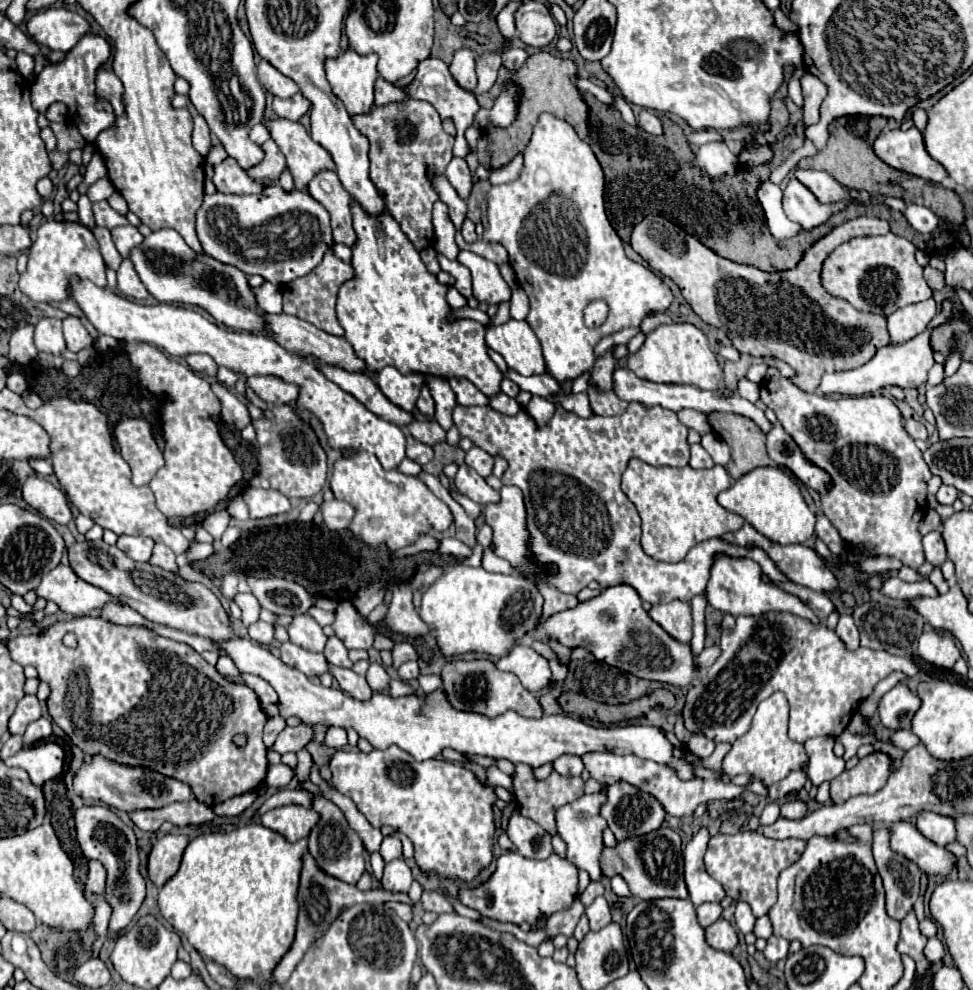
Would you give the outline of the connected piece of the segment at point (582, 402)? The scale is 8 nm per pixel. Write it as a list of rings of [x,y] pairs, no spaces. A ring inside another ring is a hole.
[[[582,392],[582,394],[558,394],[558,396],[552,396],[550,400],[560,402],[568,412],[574,412],[582,418],[592,416],[592,408],[590,408],[590,400],[588,400],[586,392]]]

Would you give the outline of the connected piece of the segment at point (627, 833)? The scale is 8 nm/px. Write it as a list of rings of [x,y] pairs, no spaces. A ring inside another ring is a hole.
[[[618,782],[608,786],[608,802],[602,808],[602,816],[608,820],[608,828],[614,832],[616,840],[622,842],[658,830],[666,812],[652,794]]]

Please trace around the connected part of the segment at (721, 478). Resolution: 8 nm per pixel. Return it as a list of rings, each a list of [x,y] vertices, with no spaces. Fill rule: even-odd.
[[[632,458],[622,476],[622,490],[642,518],[642,550],[660,562],[680,562],[692,546],[740,530],[744,518],[724,510],[716,502],[716,494],[728,486],[730,474],[724,466],[692,470],[690,466],[650,466],[638,458]]]

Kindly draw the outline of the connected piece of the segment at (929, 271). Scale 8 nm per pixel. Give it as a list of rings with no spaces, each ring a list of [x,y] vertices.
[[[926,266],[926,268],[924,268],[924,278],[928,280],[928,286],[930,286],[932,290],[942,290],[942,288],[944,288],[944,272],[940,272],[938,268]]]

